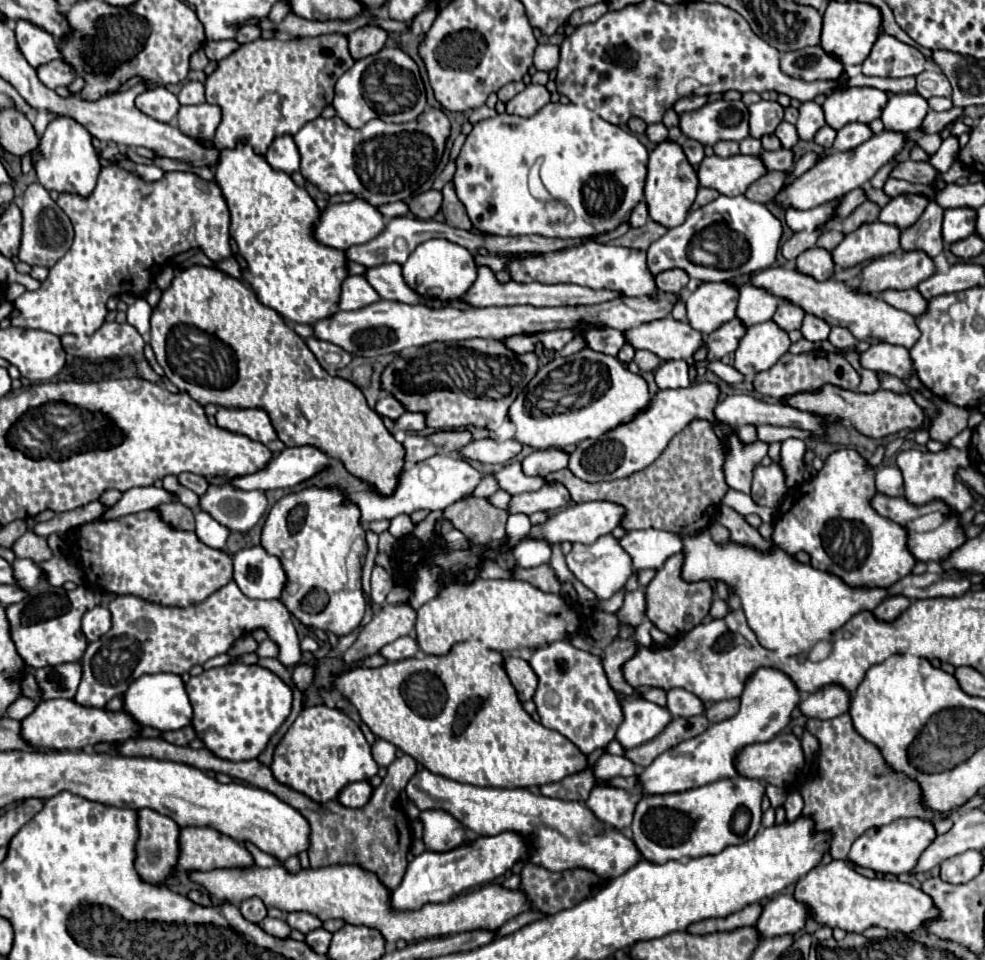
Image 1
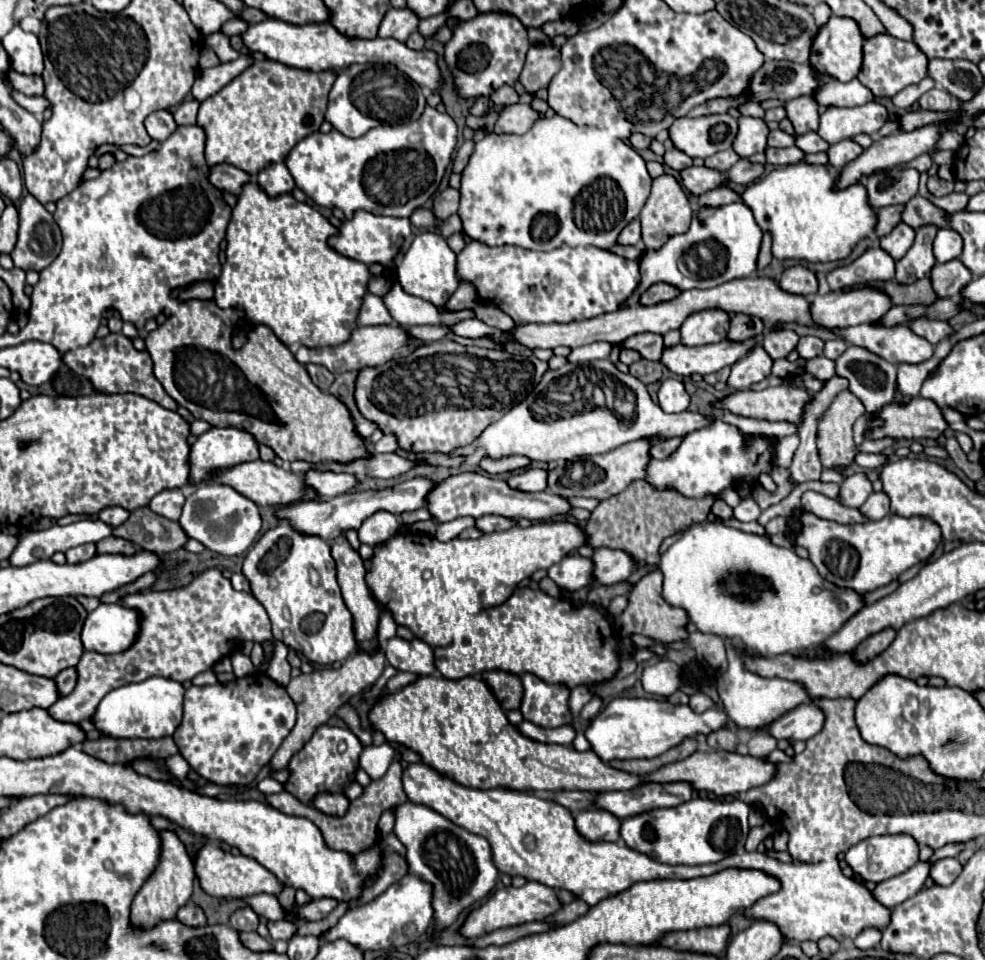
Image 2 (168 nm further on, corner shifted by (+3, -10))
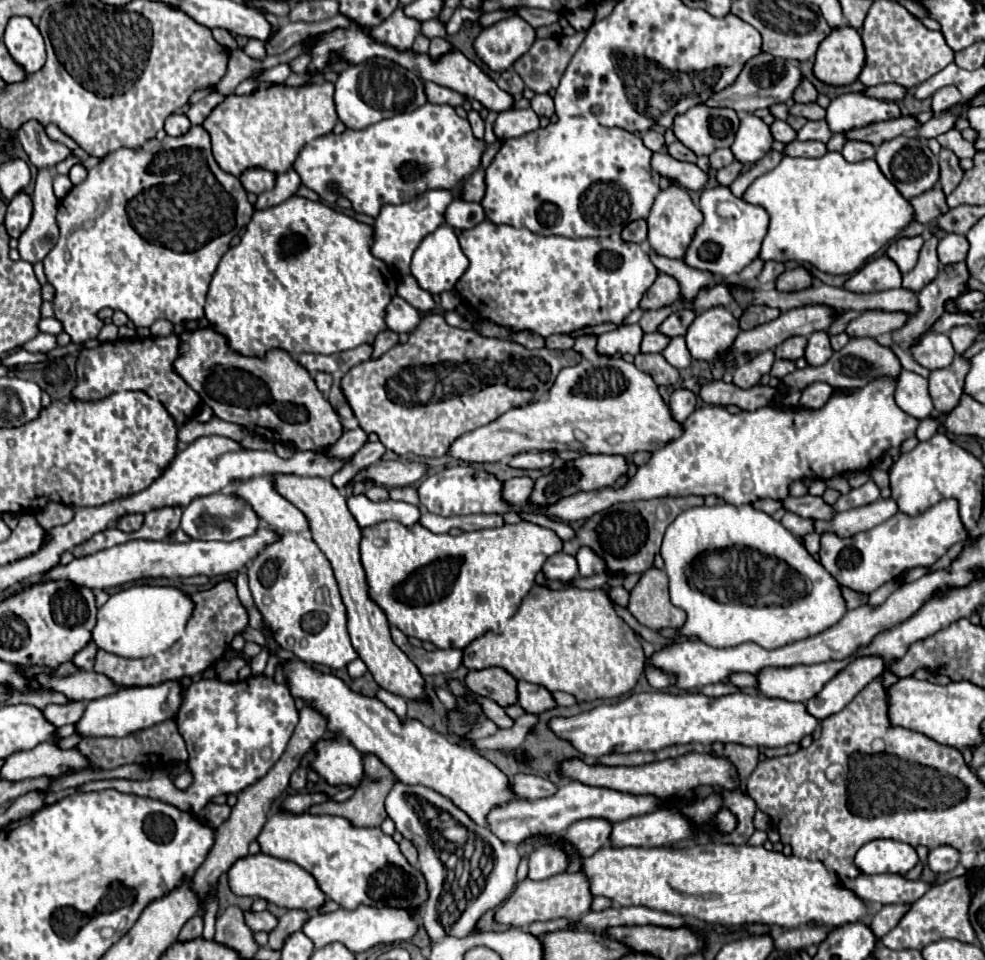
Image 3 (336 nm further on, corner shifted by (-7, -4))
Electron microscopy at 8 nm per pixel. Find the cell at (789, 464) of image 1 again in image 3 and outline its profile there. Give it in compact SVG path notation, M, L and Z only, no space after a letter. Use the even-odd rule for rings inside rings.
M946 499L918 517L896 513L888 521L854 537L840 539L824 533L820 541L820 563L844 587L870 595L880 585L898 579L914 567L932 567L954 543L968 539L968 531L958 517L958 501Z

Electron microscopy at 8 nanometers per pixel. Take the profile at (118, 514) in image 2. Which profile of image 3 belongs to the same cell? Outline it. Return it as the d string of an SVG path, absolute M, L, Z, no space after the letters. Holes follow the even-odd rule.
M124 515L124 517L116 523L116 527L118 527L120 531L132 533L132 531L138 531L138 529L142 527L142 521L144 521L142 515Z

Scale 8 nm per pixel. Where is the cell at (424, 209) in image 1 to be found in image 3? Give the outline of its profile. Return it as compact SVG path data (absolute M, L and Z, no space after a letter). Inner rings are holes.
M484 169L476 171L464 181L464 199L466 201L482 201L486 193L486 183L484 183Z

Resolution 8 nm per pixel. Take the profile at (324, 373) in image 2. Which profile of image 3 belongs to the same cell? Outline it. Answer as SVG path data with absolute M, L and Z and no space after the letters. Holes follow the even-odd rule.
M316 373L316 375L314 375L314 383L316 383L318 391L326 397L328 391L330 391L330 385L332 385L332 377L330 377L328 373Z

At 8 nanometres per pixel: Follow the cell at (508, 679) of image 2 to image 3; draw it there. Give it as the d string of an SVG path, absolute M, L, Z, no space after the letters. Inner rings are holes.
M500 667L470 671L464 681L472 693L480 697L488 697L496 701L500 707L510 707L518 701L516 679Z

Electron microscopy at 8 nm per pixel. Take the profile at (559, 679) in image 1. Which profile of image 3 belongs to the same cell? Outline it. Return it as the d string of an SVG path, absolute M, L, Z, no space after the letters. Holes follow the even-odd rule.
M518 681L518 703L526 713L542 713L554 709L556 703L542 685L532 685L526 681Z

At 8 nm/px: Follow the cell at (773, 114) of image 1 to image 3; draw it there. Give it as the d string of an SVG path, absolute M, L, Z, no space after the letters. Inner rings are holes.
M746 115L740 121L736 139L730 147L734 153L734 159L742 165L754 165L760 161L772 147L772 133L770 127L756 115Z

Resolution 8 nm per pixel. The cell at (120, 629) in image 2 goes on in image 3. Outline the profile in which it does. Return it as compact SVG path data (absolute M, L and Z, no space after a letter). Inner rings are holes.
M134 585L114 593L98 609L98 623L92 631L92 641L102 651L126 659L154 657L156 653L166 651L182 637L186 621L190 621L192 611L194 611L194 601L182 589Z

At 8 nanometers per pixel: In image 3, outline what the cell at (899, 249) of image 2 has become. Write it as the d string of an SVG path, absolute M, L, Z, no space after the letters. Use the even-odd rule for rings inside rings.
M912 237L912 239L898 239L894 243L890 243L886 255L888 259L892 259L900 273L908 273L910 269L914 269L916 261L918 261L918 253L922 249L922 237Z

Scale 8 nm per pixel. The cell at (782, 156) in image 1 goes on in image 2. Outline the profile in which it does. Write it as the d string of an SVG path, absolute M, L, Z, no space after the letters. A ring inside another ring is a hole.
M740 159L730 171L728 171L728 179L732 179L734 183L742 183L742 185L750 185L756 179L760 179L766 173L766 167L760 163L752 163L748 159Z

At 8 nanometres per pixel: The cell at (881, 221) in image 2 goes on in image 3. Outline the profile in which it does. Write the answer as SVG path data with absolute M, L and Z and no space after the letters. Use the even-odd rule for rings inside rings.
M934 187L934 189L914 197L912 205L914 205L914 211L916 211L916 221L920 221L920 223L932 223L942 213L946 213L950 209L946 205L946 195L942 193L940 187Z

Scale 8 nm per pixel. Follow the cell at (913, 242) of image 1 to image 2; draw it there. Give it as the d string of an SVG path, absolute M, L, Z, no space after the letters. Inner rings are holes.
M932 225L920 227L920 231L916 231L914 245L900 261L896 261L896 279L900 283L912 283L930 275L932 267L936 265L936 257L932 253L932 241L936 237L936 231L938 229Z

